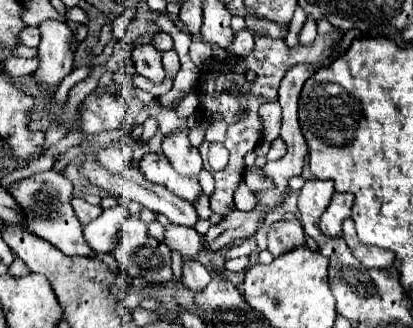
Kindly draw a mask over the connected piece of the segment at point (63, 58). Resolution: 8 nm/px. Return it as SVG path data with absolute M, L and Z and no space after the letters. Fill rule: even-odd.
M44 20L40 22L38 30L42 42L38 46L40 68L36 70L36 80L40 80L44 86L58 86L74 66L74 32L66 22L60 20Z

